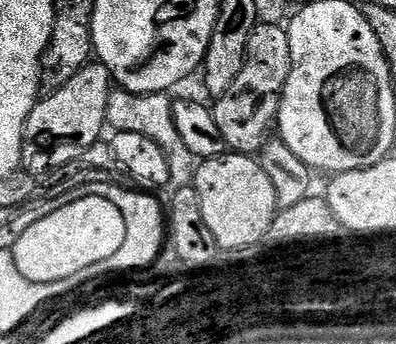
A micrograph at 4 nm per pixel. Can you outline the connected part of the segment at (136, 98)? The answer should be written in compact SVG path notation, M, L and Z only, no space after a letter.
M120 87L114 88L107 103L107 125L110 130L119 133L147 135L147 139L151 139L151 143L155 143L159 151L163 151L163 155L167 157L169 185L192 186L195 159L191 150L183 144L183 138L179 136L179 130L175 127L173 101L169 93L129 93Z

